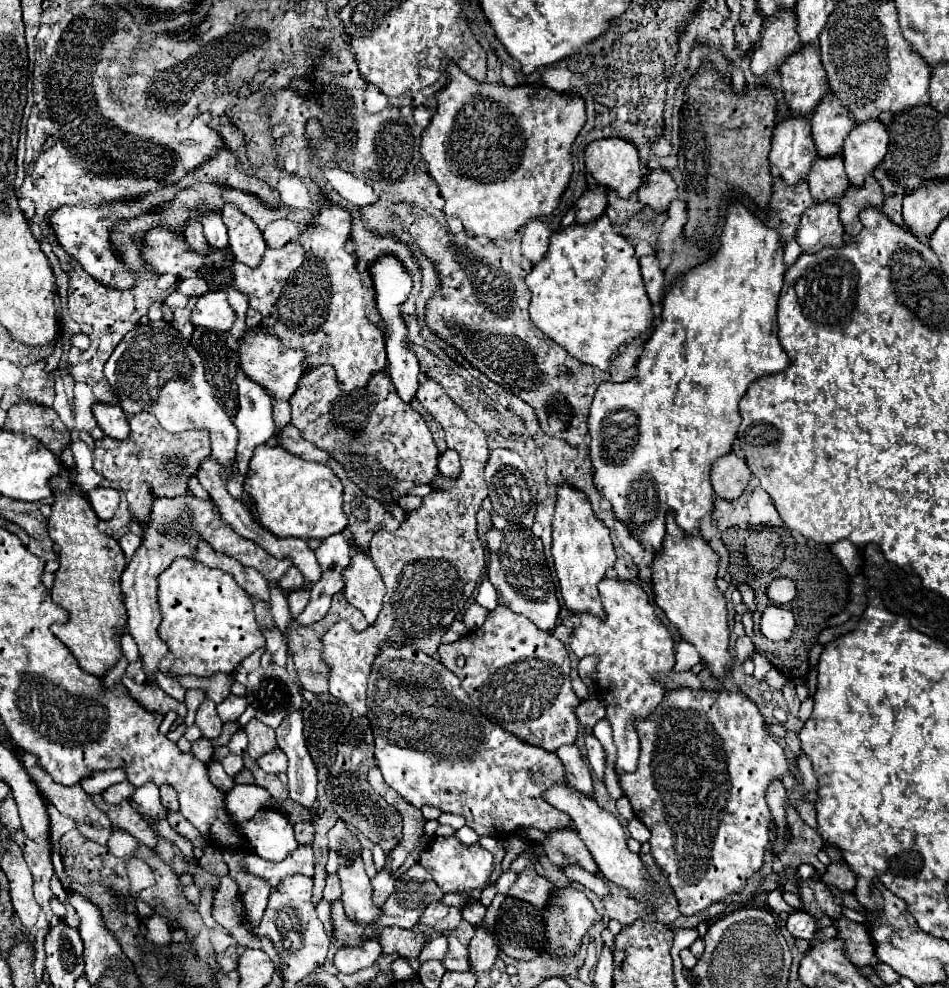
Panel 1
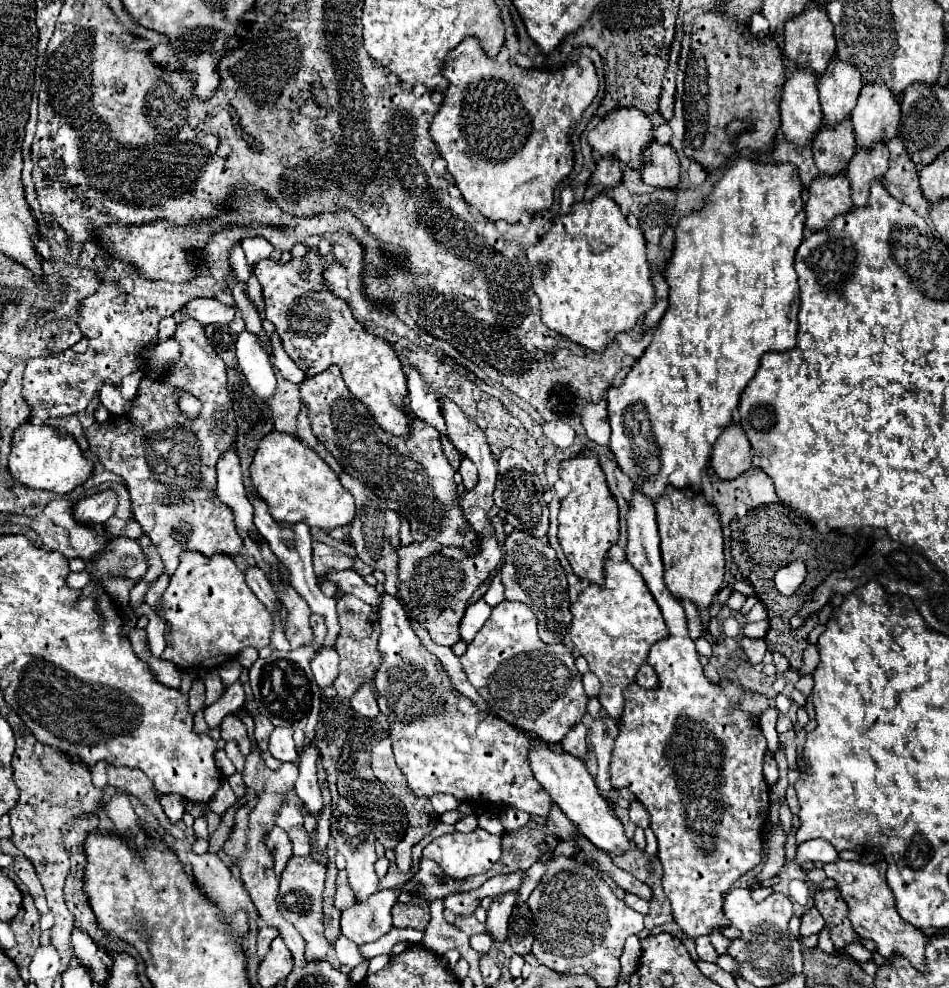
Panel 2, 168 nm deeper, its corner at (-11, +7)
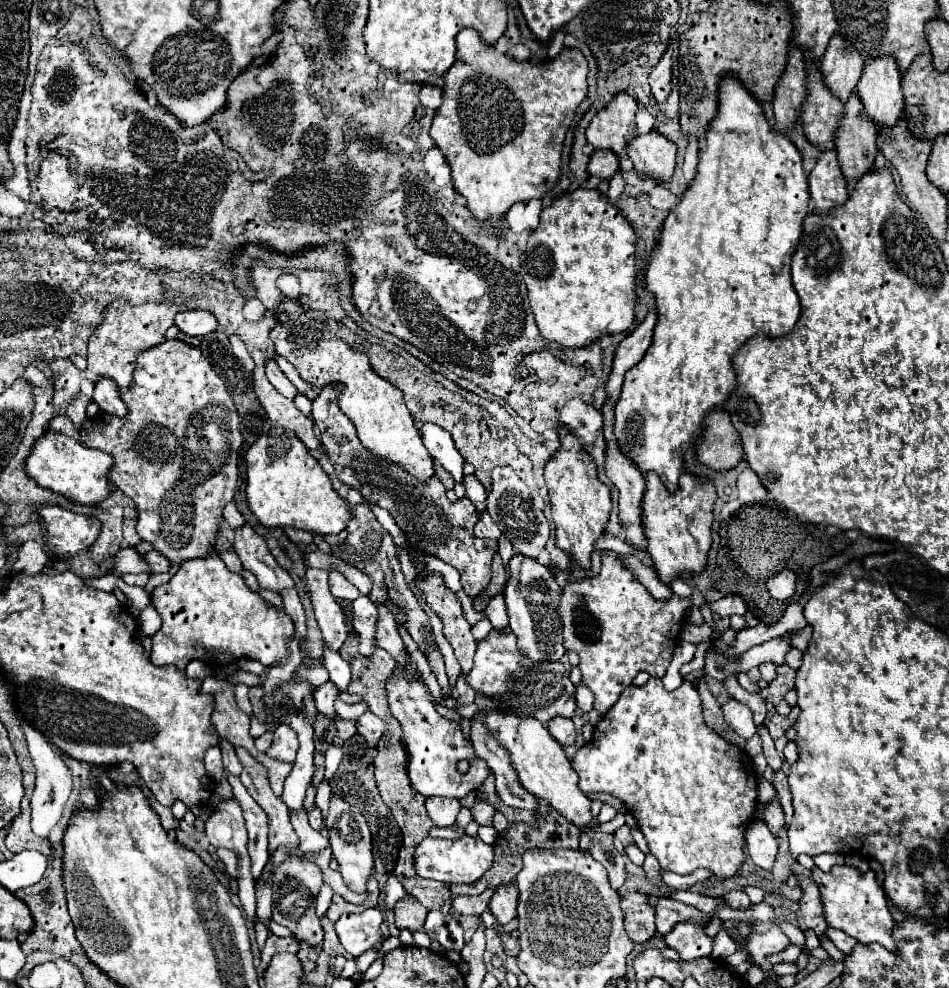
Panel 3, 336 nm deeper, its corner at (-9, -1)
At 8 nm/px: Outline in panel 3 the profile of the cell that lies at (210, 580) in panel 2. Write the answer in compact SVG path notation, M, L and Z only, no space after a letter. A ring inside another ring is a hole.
M218 555L184 561L178 567L176 575L166 585L160 585L158 589L152 591L150 605L162 617L162 626L152 635L152 655L150 655L150 661L158 667L174 665L178 669L184 669L192 659L224 667L226 663L240 657L252 657L258 659L262 665L272 665L288 655L286 639L294 635L294 625L290 617L284 611L278 611L276 607L268 607L260 595L248 589L248 585L240 575L230 573L226 569L224 561Z

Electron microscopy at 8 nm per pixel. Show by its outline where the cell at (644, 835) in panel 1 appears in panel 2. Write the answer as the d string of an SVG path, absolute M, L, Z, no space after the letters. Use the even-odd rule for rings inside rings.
M638 801L630 803L630 821L642 829L648 827L648 811L642 807L642 803L638 803Z

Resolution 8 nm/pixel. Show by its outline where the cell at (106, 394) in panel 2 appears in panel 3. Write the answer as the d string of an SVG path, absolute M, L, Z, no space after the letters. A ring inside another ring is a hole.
M100 379L94 387L94 403L98 403L98 407L104 413L114 413L118 417L126 417L128 409L124 405L124 401L120 399L118 387L112 379Z

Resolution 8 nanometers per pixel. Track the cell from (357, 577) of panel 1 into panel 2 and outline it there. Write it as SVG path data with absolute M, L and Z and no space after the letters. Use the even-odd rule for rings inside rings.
M382 595L380 605L380 627L382 635L378 641L378 649L384 657L382 667L376 671L376 691L378 691L378 707L382 715L386 715L388 731L392 737L392 747L396 755L396 765L408 779L410 789L416 795L432 797L436 793L450 793L460 801L480 801L486 805L510 805L522 809L530 815L548 815L552 801L548 793L534 779L530 761L528 761L528 745L530 737L522 731L516 731L510 723L480 713L474 705L468 705L460 693L452 689L444 667L416 637L408 619L404 617L404 609L396 597Z

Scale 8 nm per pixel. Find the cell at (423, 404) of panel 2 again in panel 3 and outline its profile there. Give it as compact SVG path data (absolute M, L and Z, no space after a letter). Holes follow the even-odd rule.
M422 423L420 435L422 435L422 441L424 441L428 453L436 459L436 463L440 463L446 471L450 471L450 475L454 477L456 483L462 483L464 461L454 445L450 433L434 423Z

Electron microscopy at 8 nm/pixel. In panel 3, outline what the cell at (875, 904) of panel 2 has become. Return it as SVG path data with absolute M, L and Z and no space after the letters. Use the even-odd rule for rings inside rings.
M818 867L812 869L812 879L818 883L824 903L824 915L830 927L844 931L846 935L858 939L860 943L880 943L892 953L898 953L898 941L894 941L892 933L896 921L888 909L884 889L876 881L876 873L872 869L858 871L854 867L832 867L828 873L820 871Z

